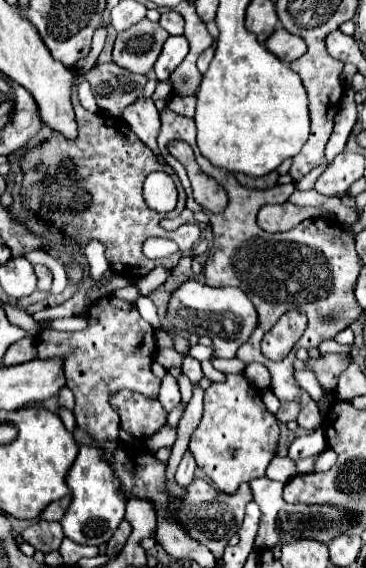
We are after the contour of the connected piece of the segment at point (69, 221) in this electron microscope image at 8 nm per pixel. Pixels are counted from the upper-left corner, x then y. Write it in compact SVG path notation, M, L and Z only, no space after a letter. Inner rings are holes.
M76 86L72 88L71 101L79 124L77 140L65 140L53 134L51 142L43 144L41 148L33 148L21 162L25 174L21 194L27 200L27 206L35 210L43 220L73 236L79 242L75 246L75 252L79 252L93 238L101 240L107 248L111 270L127 280L137 280L149 274L155 266L175 268L179 256L149 260L141 250L145 238L149 236L169 238L177 242L179 250L191 250L201 236L201 228L195 224L183 224L173 232L163 230L159 226L159 220L169 218L171 214L175 216L177 208L173 212L159 214L145 204L143 182L147 174L153 170L165 170L171 176L175 174L167 164L159 162L159 158L129 130L121 118L117 126L115 118L87 112L79 104ZM111 152L117 152L115 162L111 158Z

